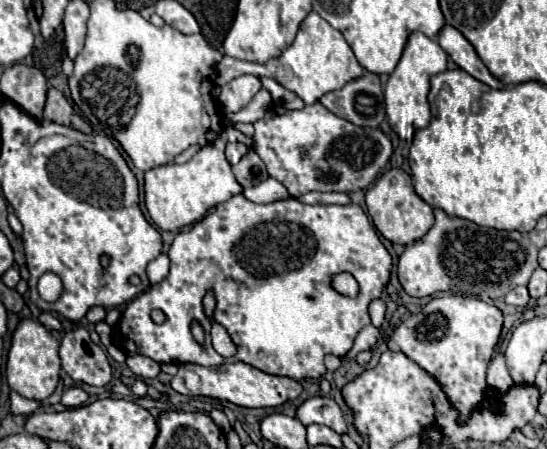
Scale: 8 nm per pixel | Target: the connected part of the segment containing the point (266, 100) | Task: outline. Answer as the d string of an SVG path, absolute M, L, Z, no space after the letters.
M262 88L262 90L250 100L250 104L248 104L246 108L242 108L242 110L236 112L236 114L228 114L228 118L230 118L232 122L250 122L250 124L252 124L252 122L264 118L270 102L272 102L270 92L268 92L266 88Z

